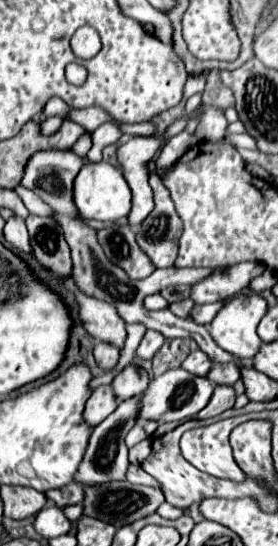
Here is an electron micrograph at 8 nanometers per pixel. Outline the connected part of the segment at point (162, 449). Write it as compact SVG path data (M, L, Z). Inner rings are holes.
M211 419L207 421L185 421L181 423L179 427L175 427L173 431L157 437L151 441L151 455L141 463L141 467L153 475L161 485L163 485L163 493L165 493L165 501L175 505L175 507L189 507L193 501L199 503L203 501L205 497L225 497L225 499L237 499L237 485L241 483L235 483L235 481L229 481L229 479L219 479L219 477L213 477L208 473L203 473L195 467L191 467L183 457L181 457L181 451L177 449L177 441L181 439L181 433L185 433L187 429L195 429L195 427L201 427L201 425L209 425Z

